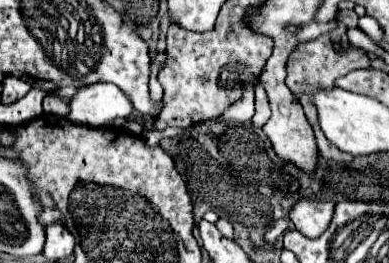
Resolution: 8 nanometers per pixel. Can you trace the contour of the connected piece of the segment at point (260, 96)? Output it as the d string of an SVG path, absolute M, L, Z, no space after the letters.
M260 84L256 85L254 89L255 93L255 114L251 119L251 124L254 128L259 128L260 125L264 125L270 118L271 111L269 107L269 101L267 92Z

